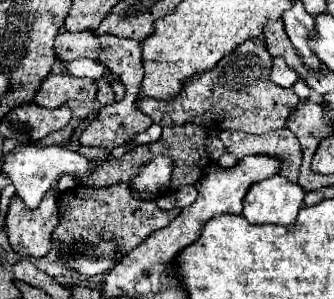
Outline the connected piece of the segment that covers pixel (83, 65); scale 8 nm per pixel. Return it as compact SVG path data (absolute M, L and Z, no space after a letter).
M88 58L66 62L64 68L66 68L66 72L70 72L72 76L88 76L88 78L92 78L92 80L104 78L104 80L108 80L110 84L118 80L118 76L114 76L112 70L104 68L102 64L98 64L98 62L94 62L94 60L88 60Z

